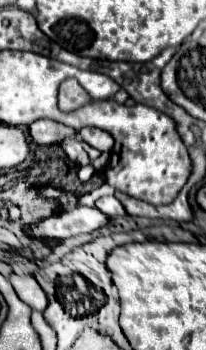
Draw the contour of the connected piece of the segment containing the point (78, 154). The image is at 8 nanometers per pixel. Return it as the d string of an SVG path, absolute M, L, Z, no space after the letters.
M66 137L60 147L64 149L64 153L68 155L70 161L78 163L78 165L94 165L94 161L88 157L88 153L82 149L82 143L76 141L74 137Z

